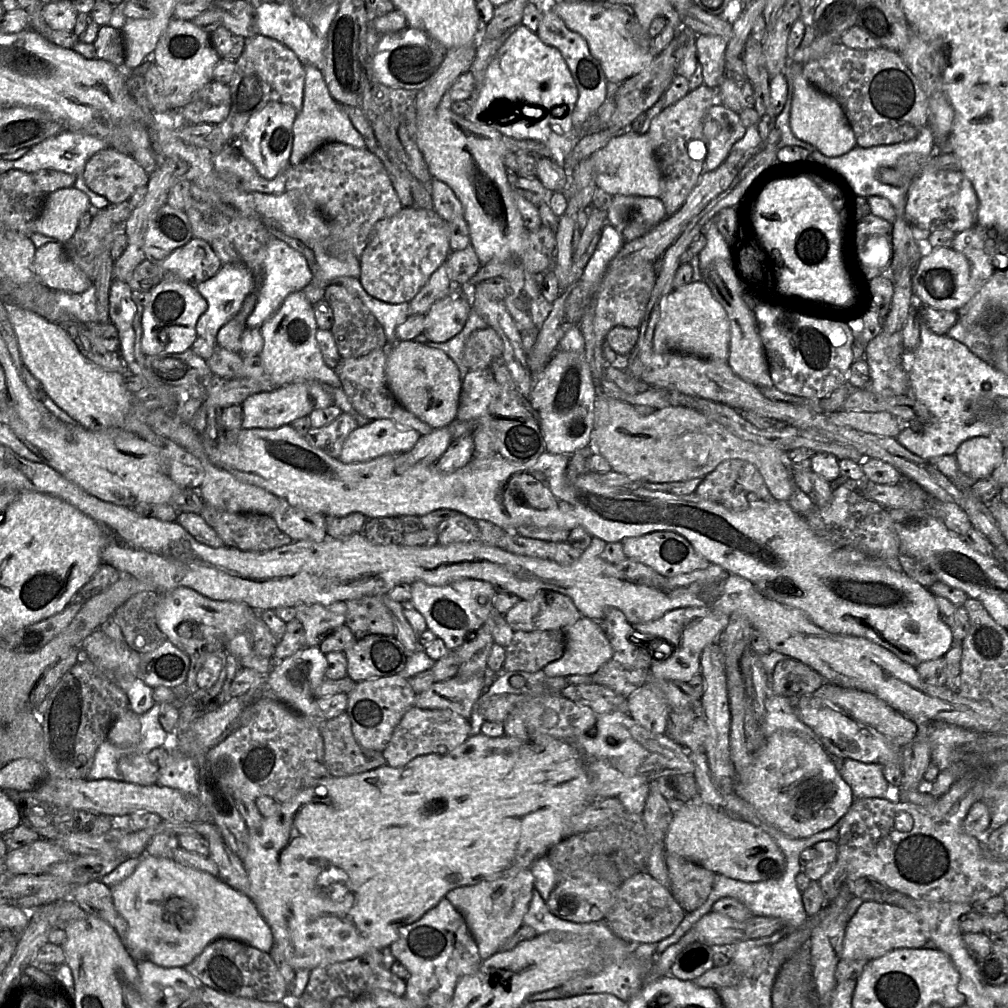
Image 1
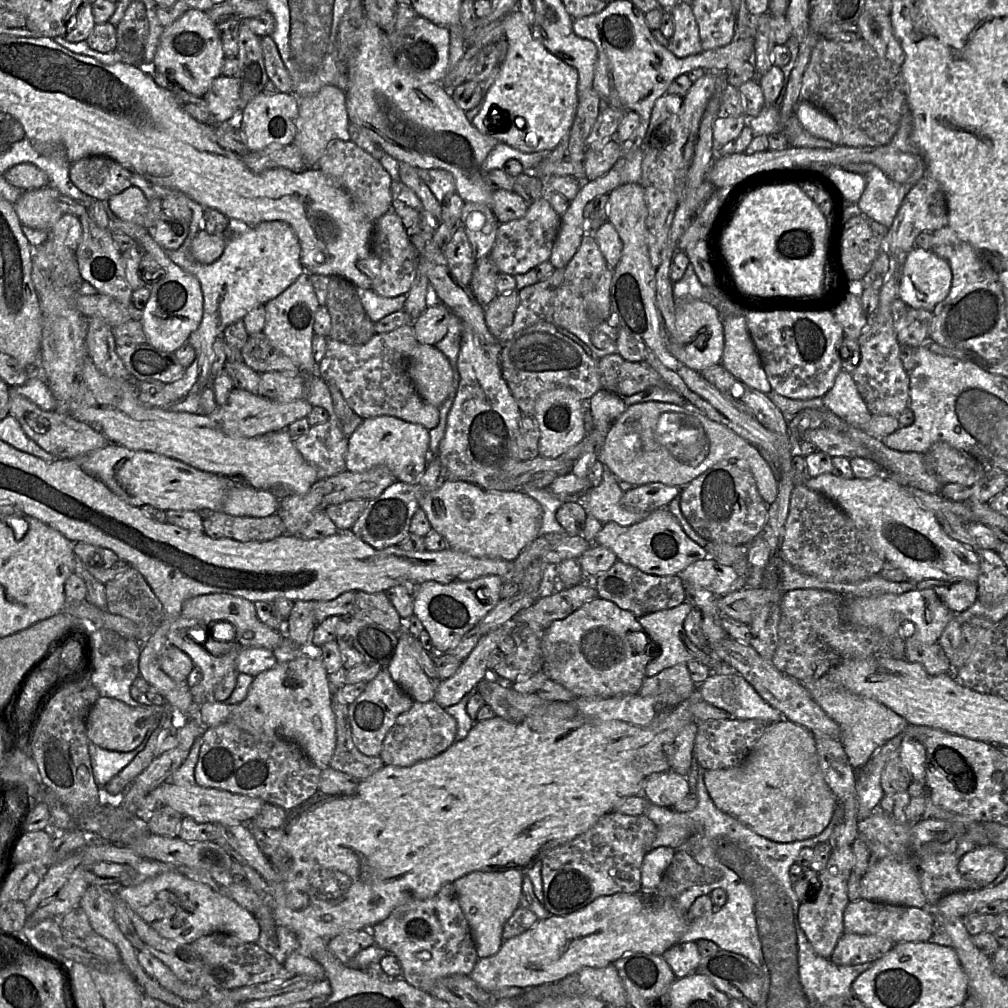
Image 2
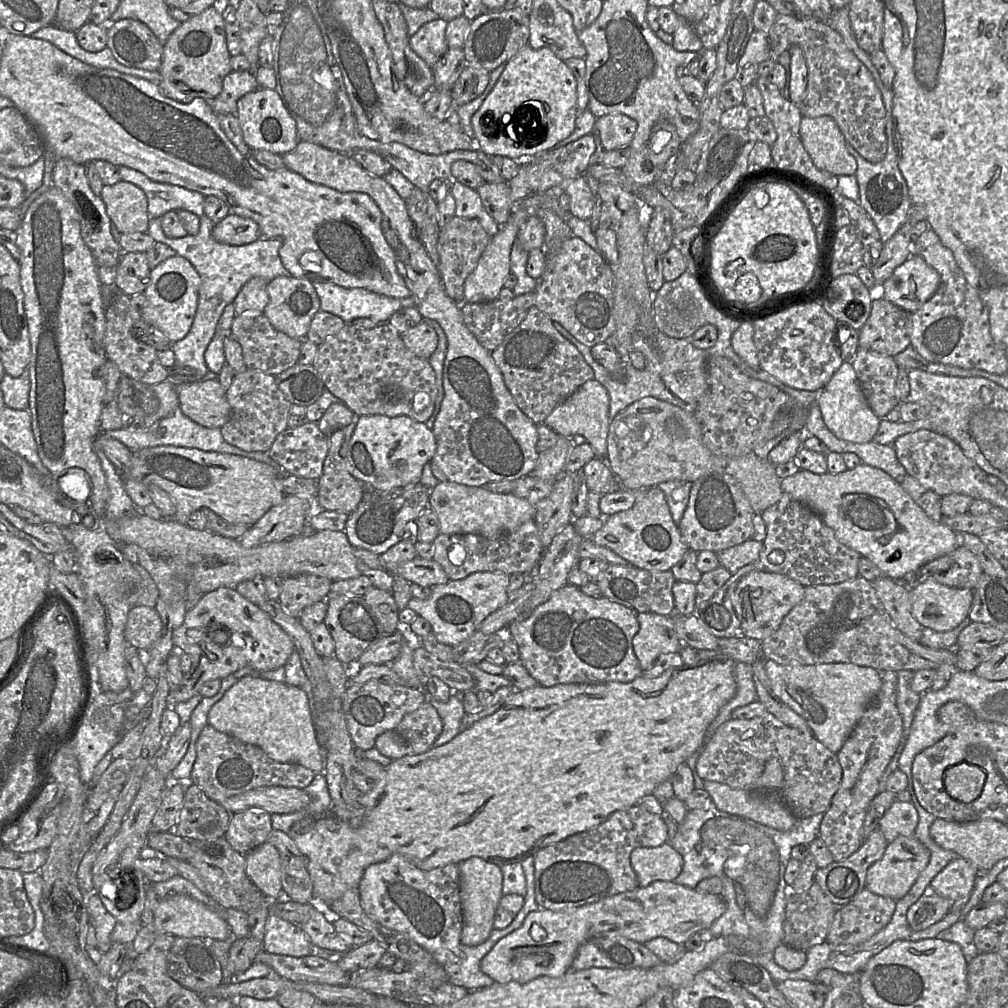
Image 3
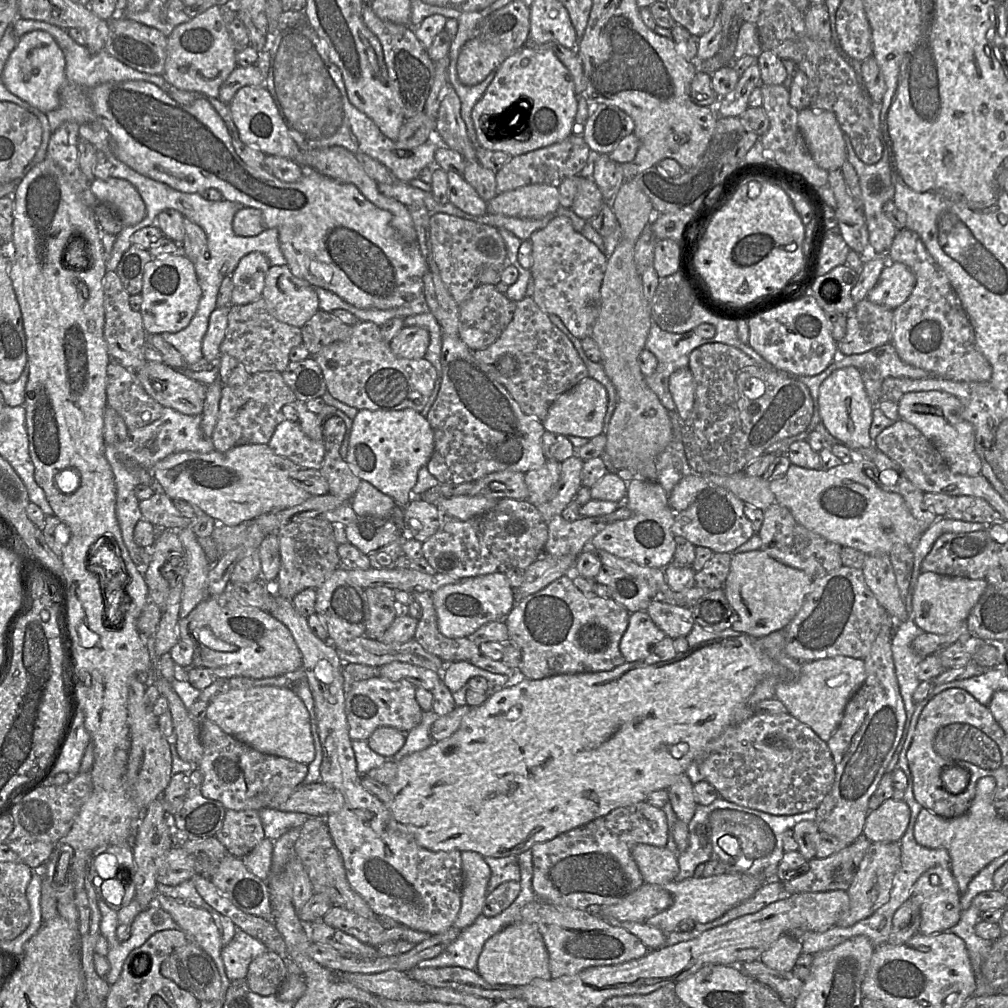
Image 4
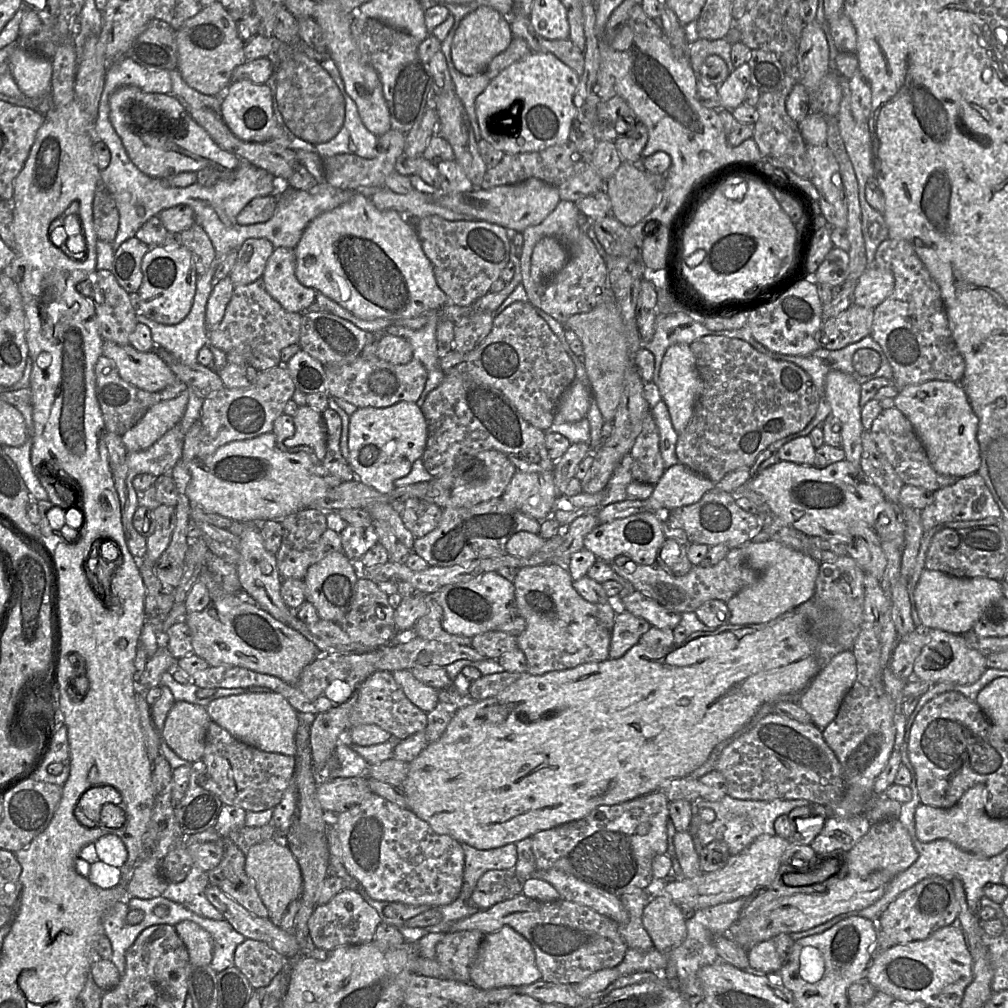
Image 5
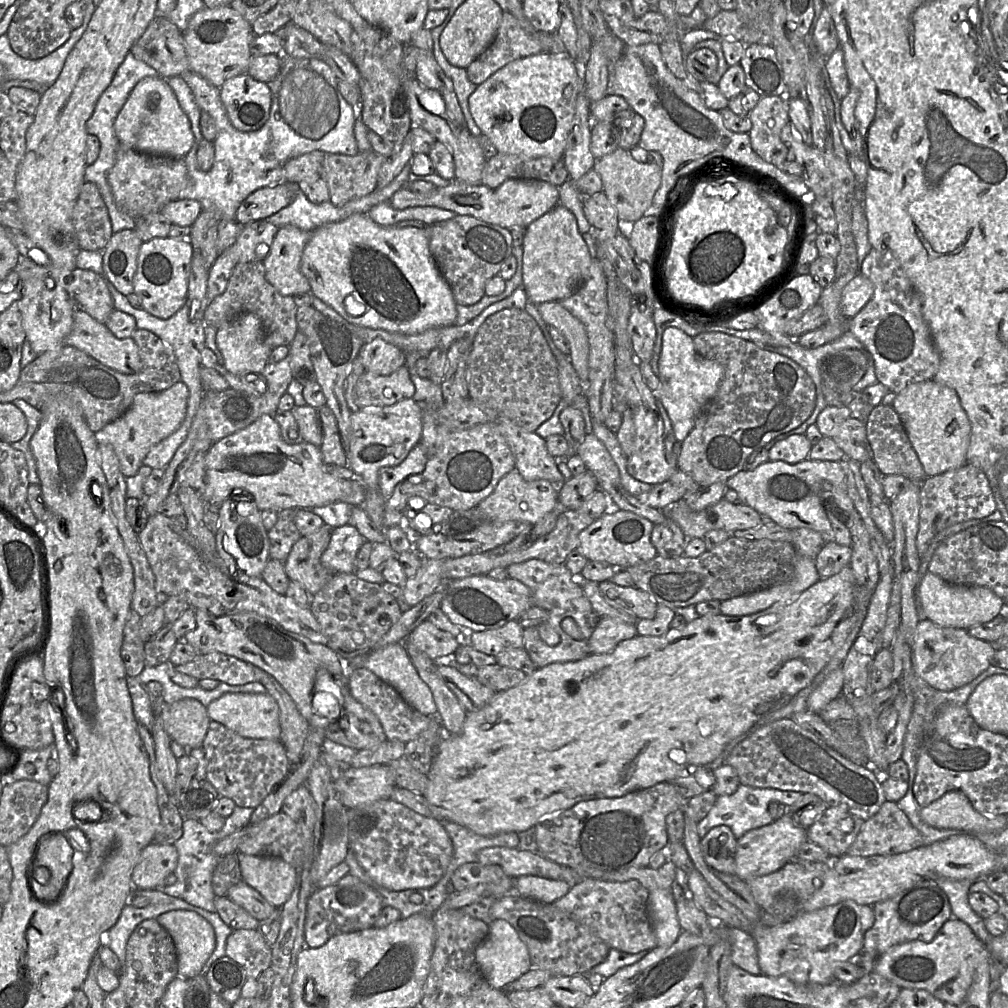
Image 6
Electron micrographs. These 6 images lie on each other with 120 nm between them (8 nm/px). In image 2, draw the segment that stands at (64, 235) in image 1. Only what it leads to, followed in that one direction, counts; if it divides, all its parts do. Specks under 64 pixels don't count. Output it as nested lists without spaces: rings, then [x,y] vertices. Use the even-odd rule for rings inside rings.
[[[49,186],[25,191],[15,204],[22,226],[49,233],[64,214],[58,206],[60,196]]]

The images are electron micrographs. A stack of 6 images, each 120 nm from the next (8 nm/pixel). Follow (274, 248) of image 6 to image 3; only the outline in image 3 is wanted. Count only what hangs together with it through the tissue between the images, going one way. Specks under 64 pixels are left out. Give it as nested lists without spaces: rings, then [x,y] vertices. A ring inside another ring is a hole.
[[[278,276],[267,285],[269,302],[264,309],[264,315],[271,325],[287,336],[304,340],[311,320],[320,310],[320,299],[308,279],[295,278],[293,276]]]

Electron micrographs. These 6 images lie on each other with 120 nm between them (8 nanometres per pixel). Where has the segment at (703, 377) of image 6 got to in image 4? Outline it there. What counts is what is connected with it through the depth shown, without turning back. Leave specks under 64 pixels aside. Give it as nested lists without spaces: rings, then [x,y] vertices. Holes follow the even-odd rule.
[[[689,367],[678,369],[671,374],[669,391],[676,405],[678,417],[682,421],[686,420],[695,399],[695,381]]]

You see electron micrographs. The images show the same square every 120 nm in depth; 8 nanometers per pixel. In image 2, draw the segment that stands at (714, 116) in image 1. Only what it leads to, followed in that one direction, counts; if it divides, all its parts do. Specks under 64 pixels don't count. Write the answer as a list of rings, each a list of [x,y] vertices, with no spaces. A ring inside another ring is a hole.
[[[720,115],[713,125],[714,161],[718,156],[724,156],[733,152],[733,142],[746,125],[746,116]]]

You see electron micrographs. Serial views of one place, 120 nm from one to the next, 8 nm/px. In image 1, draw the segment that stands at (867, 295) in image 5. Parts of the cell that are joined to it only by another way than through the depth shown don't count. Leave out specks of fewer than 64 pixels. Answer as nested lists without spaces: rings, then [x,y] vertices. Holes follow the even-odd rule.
[[[952,248],[933,249],[918,261],[912,276],[912,291],[918,305],[947,311],[960,310],[972,297],[968,259]]]

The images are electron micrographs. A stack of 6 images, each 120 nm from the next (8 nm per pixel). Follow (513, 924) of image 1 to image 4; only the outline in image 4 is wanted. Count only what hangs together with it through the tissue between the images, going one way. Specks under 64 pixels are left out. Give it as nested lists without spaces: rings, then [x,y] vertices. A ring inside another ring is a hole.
[[[461,852],[461,860],[463,869],[461,907],[453,925],[463,931],[482,914],[491,870],[484,857],[476,852]]]

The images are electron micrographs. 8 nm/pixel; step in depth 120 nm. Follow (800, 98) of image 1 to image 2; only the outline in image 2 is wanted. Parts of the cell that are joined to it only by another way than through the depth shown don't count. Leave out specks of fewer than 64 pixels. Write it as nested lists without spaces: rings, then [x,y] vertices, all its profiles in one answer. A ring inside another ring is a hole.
[[[800,101],[796,108],[796,116],[802,127],[811,135],[844,145],[842,132],[828,113],[808,101]]]

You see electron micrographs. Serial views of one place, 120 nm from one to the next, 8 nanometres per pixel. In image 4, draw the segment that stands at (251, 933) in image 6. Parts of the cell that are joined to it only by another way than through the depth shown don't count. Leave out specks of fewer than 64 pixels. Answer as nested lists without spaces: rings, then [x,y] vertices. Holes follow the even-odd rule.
[[[267,950],[249,964],[245,982],[250,992],[269,996],[278,992],[287,973],[286,961],[277,953]]]

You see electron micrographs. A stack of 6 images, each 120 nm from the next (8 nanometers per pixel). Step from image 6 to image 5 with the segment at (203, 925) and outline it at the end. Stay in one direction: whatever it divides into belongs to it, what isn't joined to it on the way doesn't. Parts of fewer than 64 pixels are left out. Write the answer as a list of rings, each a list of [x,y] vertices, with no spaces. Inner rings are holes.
[[[189,920],[176,924],[174,928],[187,948],[189,963],[196,966],[209,965],[213,953],[211,935],[198,924]]]

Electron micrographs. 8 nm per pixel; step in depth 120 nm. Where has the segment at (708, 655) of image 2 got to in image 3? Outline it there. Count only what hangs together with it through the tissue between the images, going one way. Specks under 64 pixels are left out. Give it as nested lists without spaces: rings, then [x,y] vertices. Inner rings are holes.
[[[638,613],[639,631],[632,639],[634,653],[643,671],[651,668],[661,654],[680,653],[685,645],[677,636],[671,616]]]

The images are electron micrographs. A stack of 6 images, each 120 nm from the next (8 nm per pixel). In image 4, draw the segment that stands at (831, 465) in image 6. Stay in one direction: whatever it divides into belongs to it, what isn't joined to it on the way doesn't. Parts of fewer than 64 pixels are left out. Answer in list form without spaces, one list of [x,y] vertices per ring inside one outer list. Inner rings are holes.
[[[855,454],[850,462],[829,470],[808,469],[791,464],[783,477],[769,481],[770,489],[775,502],[786,507],[799,524],[842,547],[850,547],[870,556],[889,555],[897,543],[904,543],[915,549],[927,528],[913,517],[900,494],[882,490],[866,475],[865,468],[872,469],[877,475],[871,460],[856,459]]]

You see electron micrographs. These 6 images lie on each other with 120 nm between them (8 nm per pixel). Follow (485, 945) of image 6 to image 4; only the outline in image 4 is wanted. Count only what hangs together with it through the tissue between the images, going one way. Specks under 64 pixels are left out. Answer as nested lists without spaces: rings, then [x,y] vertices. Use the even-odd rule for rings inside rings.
[[[517,922],[490,937],[484,944],[476,972],[488,983],[524,986],[535,979],[552,980],[549,954],[534,923]]]

